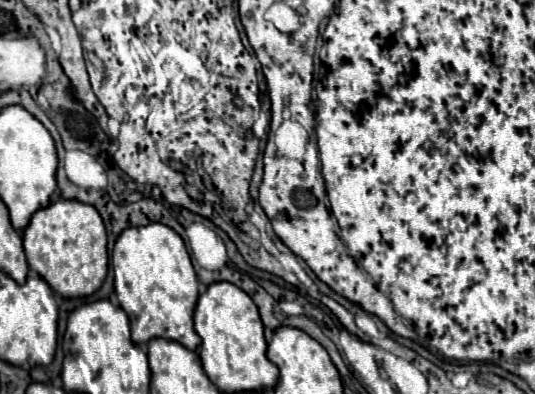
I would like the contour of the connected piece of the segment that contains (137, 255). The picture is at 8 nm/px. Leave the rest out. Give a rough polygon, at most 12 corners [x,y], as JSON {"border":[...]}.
{"border":[[122,231],[114,289],[136,345],[194,351],[198,279],[182,237]]}

